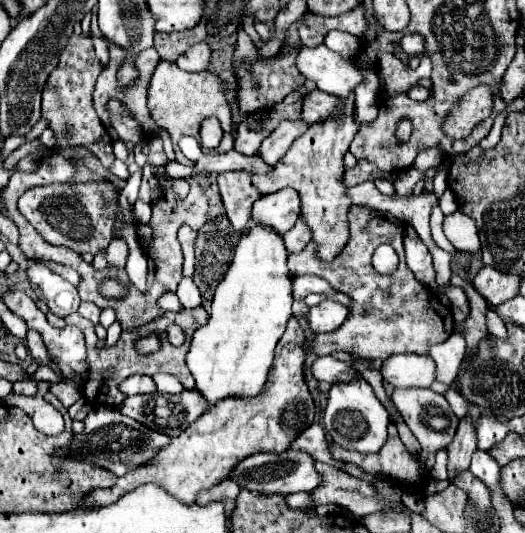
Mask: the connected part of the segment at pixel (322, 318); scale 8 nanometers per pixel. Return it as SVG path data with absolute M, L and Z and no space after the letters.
M322 301L320 305L310 307L308 311L308 327L314 333L328 333L338 329L348 315L348 309L336 301Z

